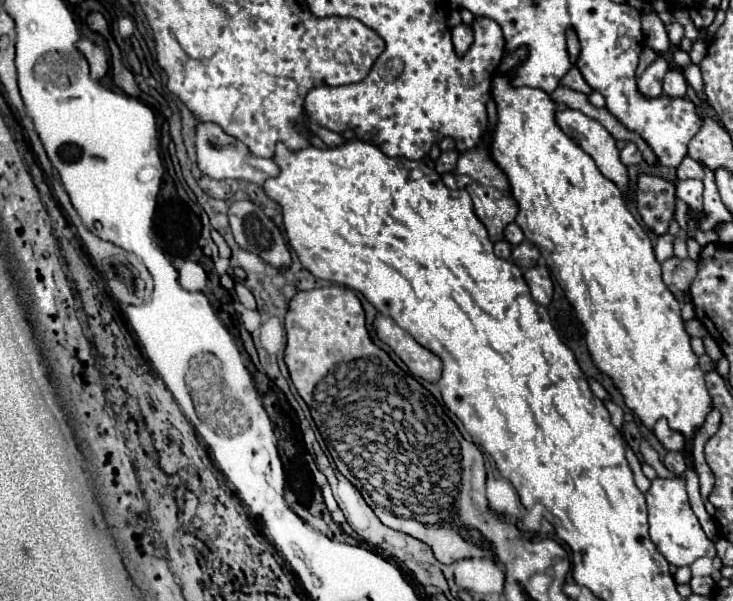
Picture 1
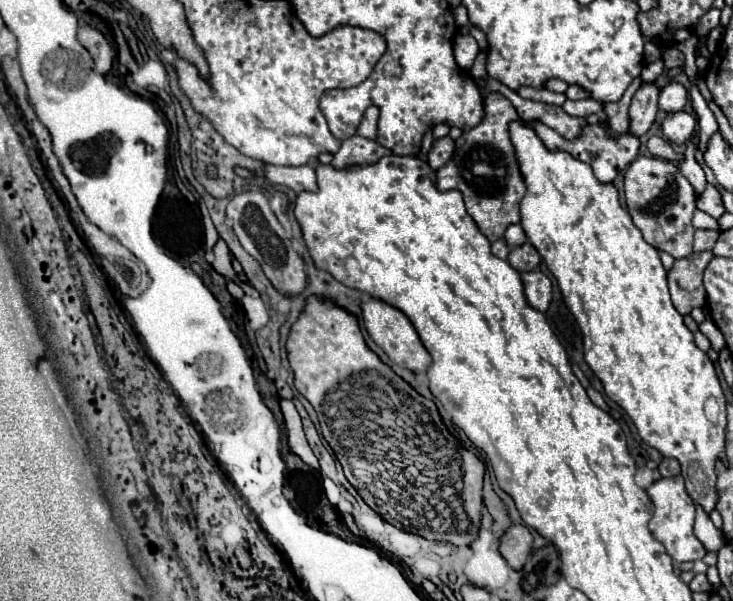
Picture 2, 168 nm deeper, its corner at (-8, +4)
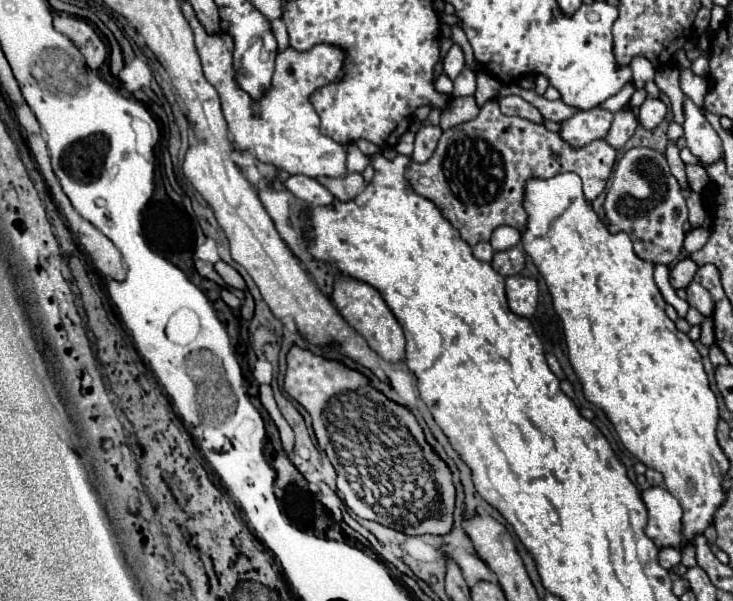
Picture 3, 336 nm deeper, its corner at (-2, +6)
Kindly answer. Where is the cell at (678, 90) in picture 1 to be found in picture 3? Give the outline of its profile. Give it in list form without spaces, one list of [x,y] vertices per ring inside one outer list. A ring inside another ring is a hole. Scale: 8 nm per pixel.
[[[648,98],[640,110],[638,110],[638,120],[644,128],[656,128],[666,116],[666,102],[662,98]]]

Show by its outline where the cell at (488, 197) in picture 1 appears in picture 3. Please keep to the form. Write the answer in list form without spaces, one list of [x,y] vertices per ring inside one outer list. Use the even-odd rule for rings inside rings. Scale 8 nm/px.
[[[494,98],[480,108],[474,120],[446,130],[434,156],[426,164],[412,162],[406,178],[418,194],[434,200],[454,228],[460,230],[462,238],[474,246],[490,240],[492,232],[504,224],[524,230],[526,210],[522,208],[522,194],[528,178],[576,172],[582,178],[586,200],[594,200],[606,188],[616,158],[616,148],[606,140],[574,148],[558,132],[550,132],[542,124],[502,114]]]

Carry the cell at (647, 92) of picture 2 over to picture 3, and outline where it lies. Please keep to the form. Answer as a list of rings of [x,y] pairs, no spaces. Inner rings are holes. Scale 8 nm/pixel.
[[[622,108],[614,114],[614,120],[612,120],[612,128],[606,136],[606,142],[612,144],[614,148],[622,148],[634,134],[634,130],[638,128],[638,118],[634,114],[634,110],[630,108]]]

